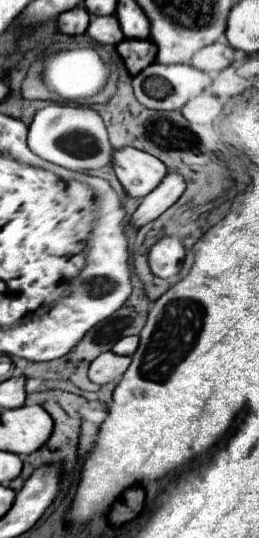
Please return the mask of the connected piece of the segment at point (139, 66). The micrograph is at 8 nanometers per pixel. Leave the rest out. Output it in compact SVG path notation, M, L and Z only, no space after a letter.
M125 40L125 42L117 44L117 52L125 60L125 66L127 66L129 74L133 76L155 62L157 46L149 40L145 40L145 42L143 40Z

